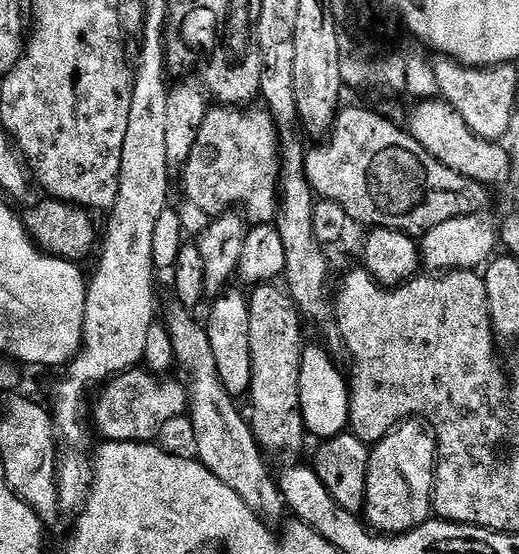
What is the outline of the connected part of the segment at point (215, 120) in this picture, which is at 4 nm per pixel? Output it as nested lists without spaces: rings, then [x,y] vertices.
[[[217,105],[209,109],[202,128],[198,128],[194,152],[190,152],[182,167],[183,197],[210,216],[239,208],[252,226],[266,226],[278,217],[282,142],[276,139],[278,127],[267,109],[252,109],[256,108]]]

